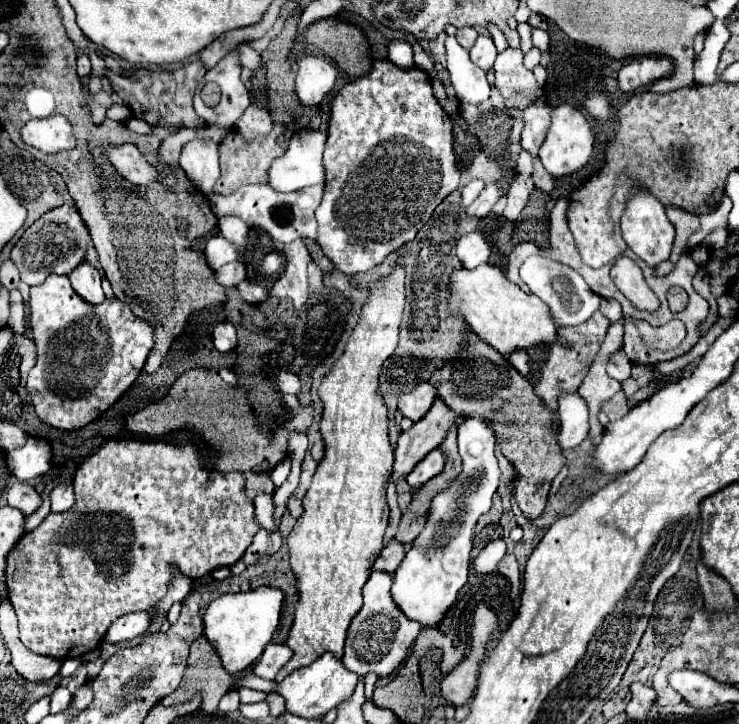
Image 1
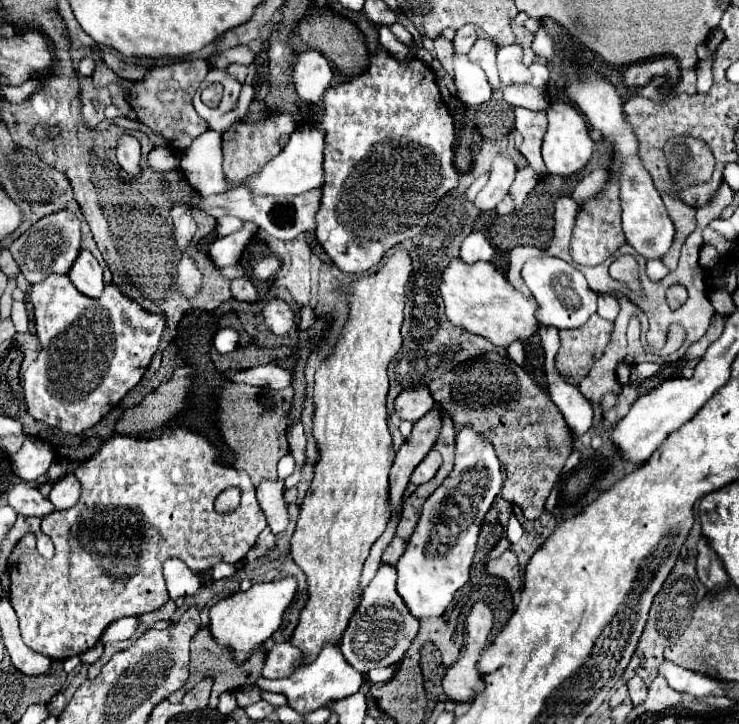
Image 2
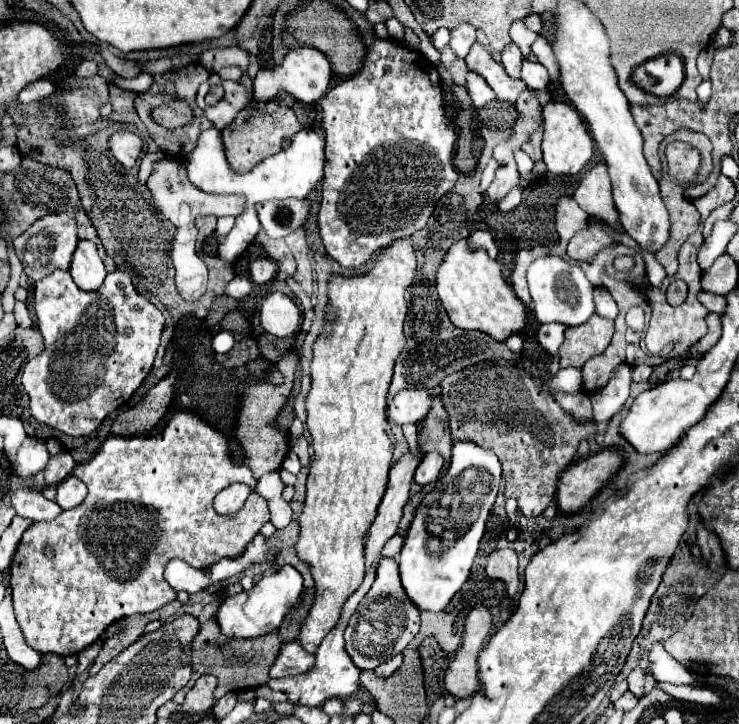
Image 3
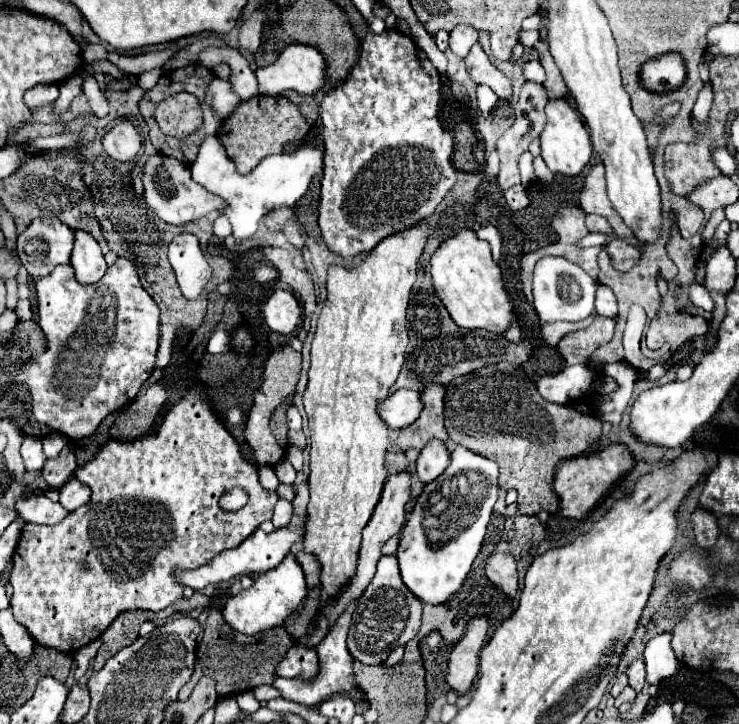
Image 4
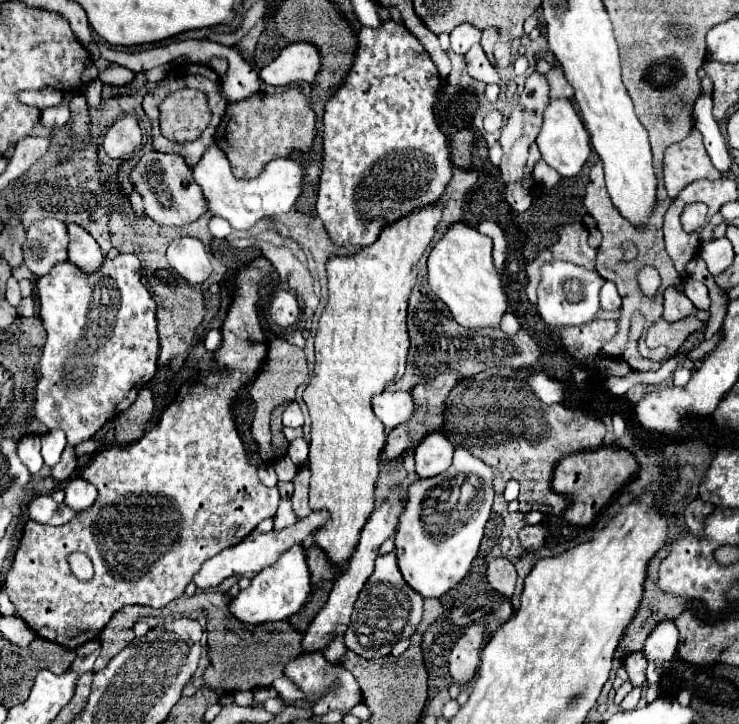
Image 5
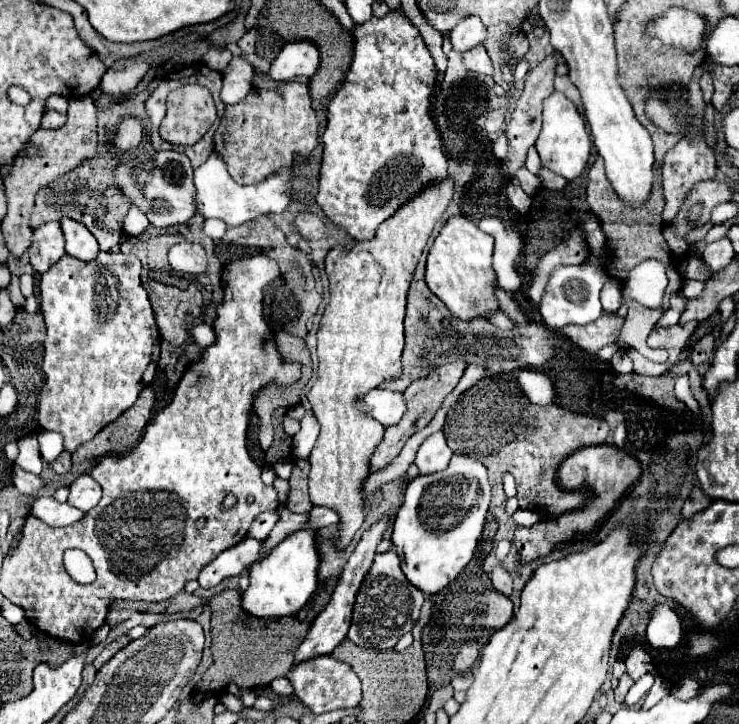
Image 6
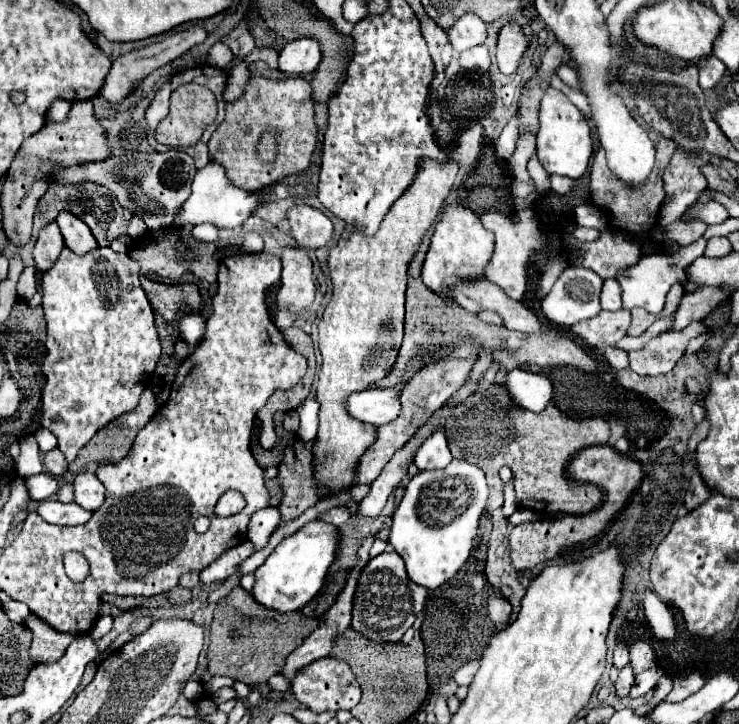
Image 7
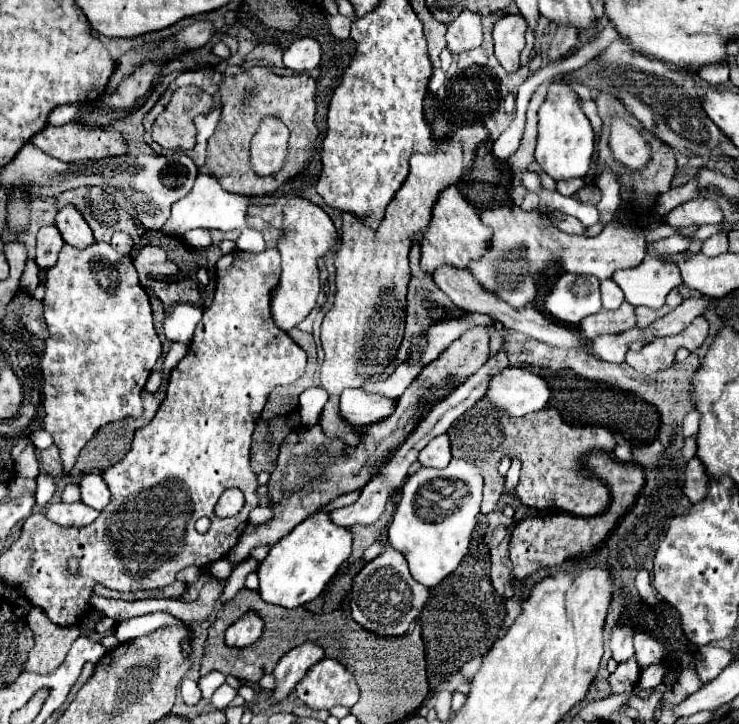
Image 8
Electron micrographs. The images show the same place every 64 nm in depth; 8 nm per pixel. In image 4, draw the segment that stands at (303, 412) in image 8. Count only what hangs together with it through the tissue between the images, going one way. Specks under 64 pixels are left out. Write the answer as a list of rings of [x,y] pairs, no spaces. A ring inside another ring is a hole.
[[[290,446],[286,450],[286,458],[292,462],[292,466],[300,472],[302,470],[302,462],[304,462],[304,450],[298,448],[298,446]]]

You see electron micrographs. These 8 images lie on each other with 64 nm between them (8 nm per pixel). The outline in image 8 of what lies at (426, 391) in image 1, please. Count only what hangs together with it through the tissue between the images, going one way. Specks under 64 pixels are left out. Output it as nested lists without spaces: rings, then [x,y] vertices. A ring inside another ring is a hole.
[[[348,388],[342,392],[340,398],[340,416],[344,422],[352,426],[364,426],[372,422],[380,422],[394,410],[394,400],[380,396],[380,394],[368,394],[362,388]]]

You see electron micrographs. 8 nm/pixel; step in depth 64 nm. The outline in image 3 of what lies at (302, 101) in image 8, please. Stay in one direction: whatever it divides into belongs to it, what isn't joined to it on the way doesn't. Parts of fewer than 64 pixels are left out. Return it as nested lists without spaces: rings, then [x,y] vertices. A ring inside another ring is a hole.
[[[254,100],[244,110],[238,112],[238,116],[232,120],[232,124],[228,124],[222,130],[226,158],[236,172],[240,172],[240,174],[250,172],[258,162],[262,162],[264,158],[280,152],[282,142],[292,138],[300,130],[302,130],[302,124],[298,122],[292,108],[278,104],[274,100],[268,100],[268,102],[256,102]]]

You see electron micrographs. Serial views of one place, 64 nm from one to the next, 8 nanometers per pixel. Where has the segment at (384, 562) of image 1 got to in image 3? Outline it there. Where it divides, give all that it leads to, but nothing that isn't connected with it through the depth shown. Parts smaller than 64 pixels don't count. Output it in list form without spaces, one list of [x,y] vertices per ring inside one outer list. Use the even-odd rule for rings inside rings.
[[[396,534],[396,536],[392,536],[392,538],[386,542],[386,546],[384,546],[384,550],[382,550],[382,556],[398,558],[400,548],[402,548],[402,536],[400,536],[400,534]]]

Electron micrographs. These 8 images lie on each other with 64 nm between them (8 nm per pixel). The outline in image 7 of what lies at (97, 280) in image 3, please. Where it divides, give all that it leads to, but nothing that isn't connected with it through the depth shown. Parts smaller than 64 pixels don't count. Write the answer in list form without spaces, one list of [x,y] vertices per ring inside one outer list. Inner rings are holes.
[[[62,210],[56,218],[56,224],[60,226],[60,232],[64,236],[66,246],[72,248],[76,254],[86,254],[88,250],[98,246],[96,240],[92,238],[92,232],[88,230],[88,226],[72,212]]]

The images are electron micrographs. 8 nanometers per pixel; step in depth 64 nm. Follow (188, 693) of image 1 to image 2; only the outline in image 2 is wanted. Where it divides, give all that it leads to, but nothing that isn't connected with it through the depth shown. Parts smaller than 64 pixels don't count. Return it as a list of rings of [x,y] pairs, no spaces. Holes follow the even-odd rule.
[[[192,638],[192,644],[190,644],[190,678],[188,678],[188,682],[186,682],[176,694],[172,694],[172,698],[168,698],[168,700],[170,700],[170,702],[180,702],[182,696],[184,696],[198,680],[202,680],[204,676],[214,676],[216,682],[214,682],[212,694],[210,694],[210,708],[216,708],[218,698],[220,698],[222,692],[234,692],[234,690],[238,690],[238,688],[242,688],[242,686],[256,684],[256,680],[262,678],[262,668],[264,668],[264,662],[266,662],[266,654],[268,654],[268,648],[266,648],[266,644],[262,644],[262,646],[258,646],[258,648],[250,654],[250,658],[248,658],[246,662],[238,664],[238,662],[234,660],[234,654],[230,652],[230,648],[218,644],[216,638]]]

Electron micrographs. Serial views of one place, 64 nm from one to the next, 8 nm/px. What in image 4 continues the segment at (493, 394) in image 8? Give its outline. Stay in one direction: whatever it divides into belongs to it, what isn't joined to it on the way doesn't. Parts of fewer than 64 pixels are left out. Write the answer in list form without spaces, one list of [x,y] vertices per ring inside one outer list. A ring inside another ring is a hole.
[[[588,364],[564,367],[558,374],[548,374],[536,380],[536,390],[546,402],[566,404],[572,398],[580,398],[592,385],[592,372]]]

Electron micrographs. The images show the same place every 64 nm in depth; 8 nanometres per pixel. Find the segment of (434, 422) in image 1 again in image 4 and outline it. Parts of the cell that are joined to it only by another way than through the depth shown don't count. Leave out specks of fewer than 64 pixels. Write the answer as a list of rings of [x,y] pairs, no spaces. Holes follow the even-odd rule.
[[[402,472],[402,474],[394,474],[390,476],[390,480],[384,484],[384,492],[382,492],[382,498],[380,502],[376,504],[376,510],[370,518],[370,522],[366,524],[364,532],[362,532],[362,546],[360,546],[360,552],[358,552],[358,566],[356,566],[356,572],[352,576],[352,582],[348,582],[348,586],[344,586],[330,602],[328,606],[324,606],[324,618],[328,620],[328,630],[332,630],[332,626],[336,624],[336,620],[340,618],[340,614],[356,600],[360,598],[360,594],[364,592],[364,588],[368,586],[368,582],[374,578],[374,572],[376,572],[376,562],[378,558],[382,556],[382,544],[396,536],[400,532],[400,528],[404,526],[404,518],[406,518],[406,504],[410,502],[410,472]]]

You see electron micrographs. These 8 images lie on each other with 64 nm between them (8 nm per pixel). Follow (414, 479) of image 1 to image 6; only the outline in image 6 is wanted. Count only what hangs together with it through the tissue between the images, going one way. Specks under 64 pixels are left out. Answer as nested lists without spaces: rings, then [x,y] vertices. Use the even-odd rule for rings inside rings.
[[[436,432],[432,436],[426,438],[426,442],[418,448],[416,454],[416,466],[420,470],[420,474],[432,474],[432,472],[440,472],[448,466],[452,458],[452,450],[446,444],[444,432]]]

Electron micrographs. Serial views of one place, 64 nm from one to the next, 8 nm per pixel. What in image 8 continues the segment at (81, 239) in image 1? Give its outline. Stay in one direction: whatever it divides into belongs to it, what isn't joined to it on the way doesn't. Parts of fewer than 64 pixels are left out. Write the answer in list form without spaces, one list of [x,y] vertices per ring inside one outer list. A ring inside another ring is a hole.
[[[42,226],[36,234],[36,264],[40,268],[54,266],[62,244],[64,240],[56,226]]]

